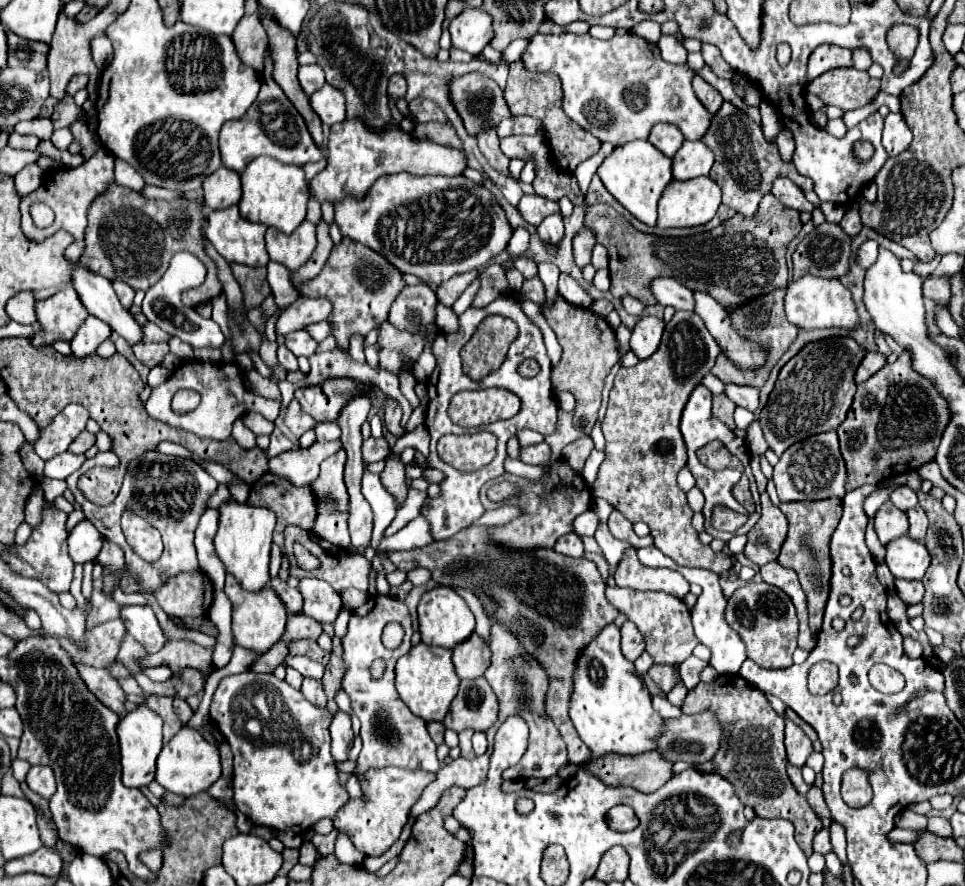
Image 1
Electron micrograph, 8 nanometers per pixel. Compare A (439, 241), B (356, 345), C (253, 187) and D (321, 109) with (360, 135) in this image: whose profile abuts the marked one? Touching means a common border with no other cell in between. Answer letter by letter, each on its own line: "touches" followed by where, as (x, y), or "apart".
A: touches (391, 174)
B: apart
C: touches (309, 190)
D: touches (338, 122)

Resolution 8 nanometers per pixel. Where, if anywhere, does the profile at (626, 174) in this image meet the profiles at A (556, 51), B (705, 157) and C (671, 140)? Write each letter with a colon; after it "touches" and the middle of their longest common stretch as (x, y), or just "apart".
A: touches (631, 141)
B: touches (671, 168)
C: touches (658, 149)

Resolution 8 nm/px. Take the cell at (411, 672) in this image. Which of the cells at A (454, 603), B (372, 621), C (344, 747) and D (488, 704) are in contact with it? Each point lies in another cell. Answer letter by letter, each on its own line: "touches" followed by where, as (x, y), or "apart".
A: touches (436, 645)
B: touches (408, 707)
C: apart
D: touches (452, 699)

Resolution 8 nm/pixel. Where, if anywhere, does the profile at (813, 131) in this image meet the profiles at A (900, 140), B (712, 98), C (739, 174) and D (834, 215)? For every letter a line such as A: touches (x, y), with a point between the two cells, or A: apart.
A: touches (881, 139)
B: apart
C: touches (805, 176)
D: touches (833, 201)

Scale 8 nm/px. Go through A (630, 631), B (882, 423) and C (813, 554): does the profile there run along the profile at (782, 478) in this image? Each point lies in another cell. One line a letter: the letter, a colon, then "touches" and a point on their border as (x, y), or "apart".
A: apart
B: touches (846, 470)
C: touches (811, 500)

